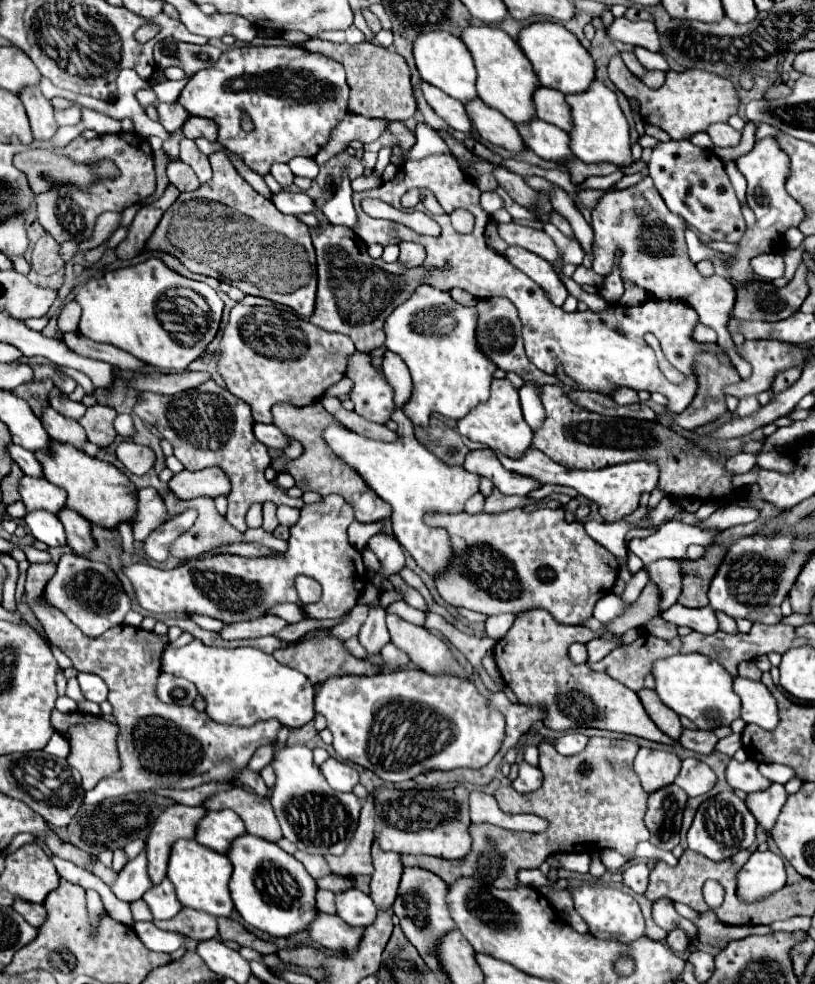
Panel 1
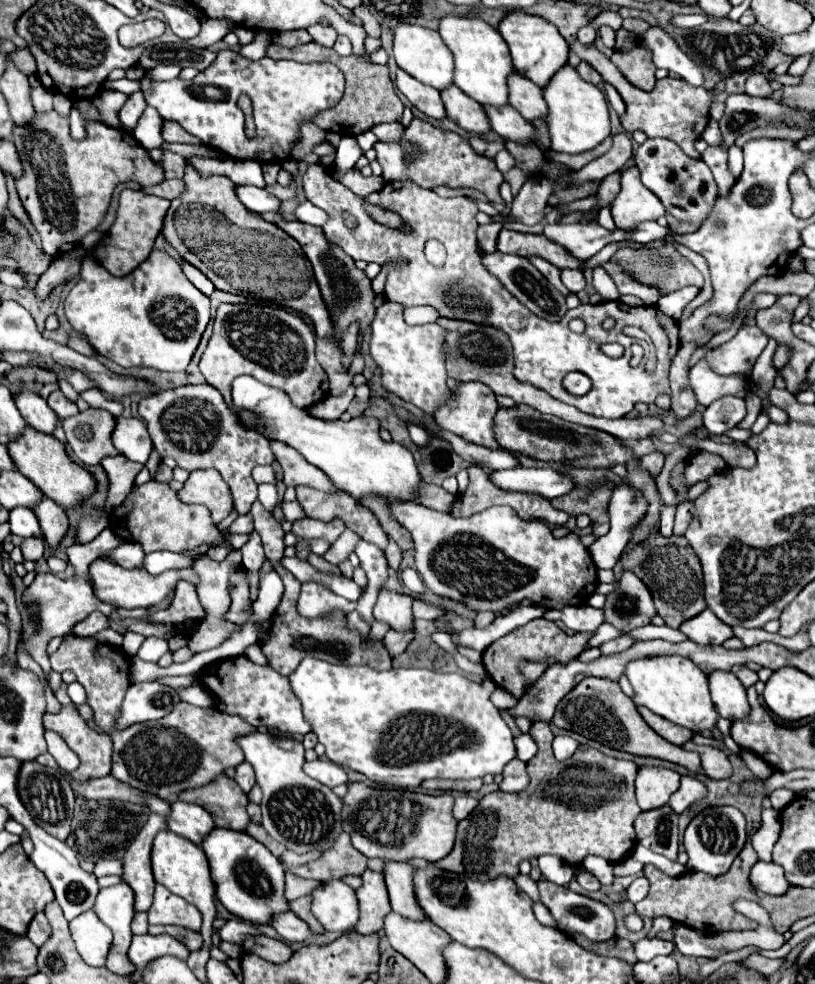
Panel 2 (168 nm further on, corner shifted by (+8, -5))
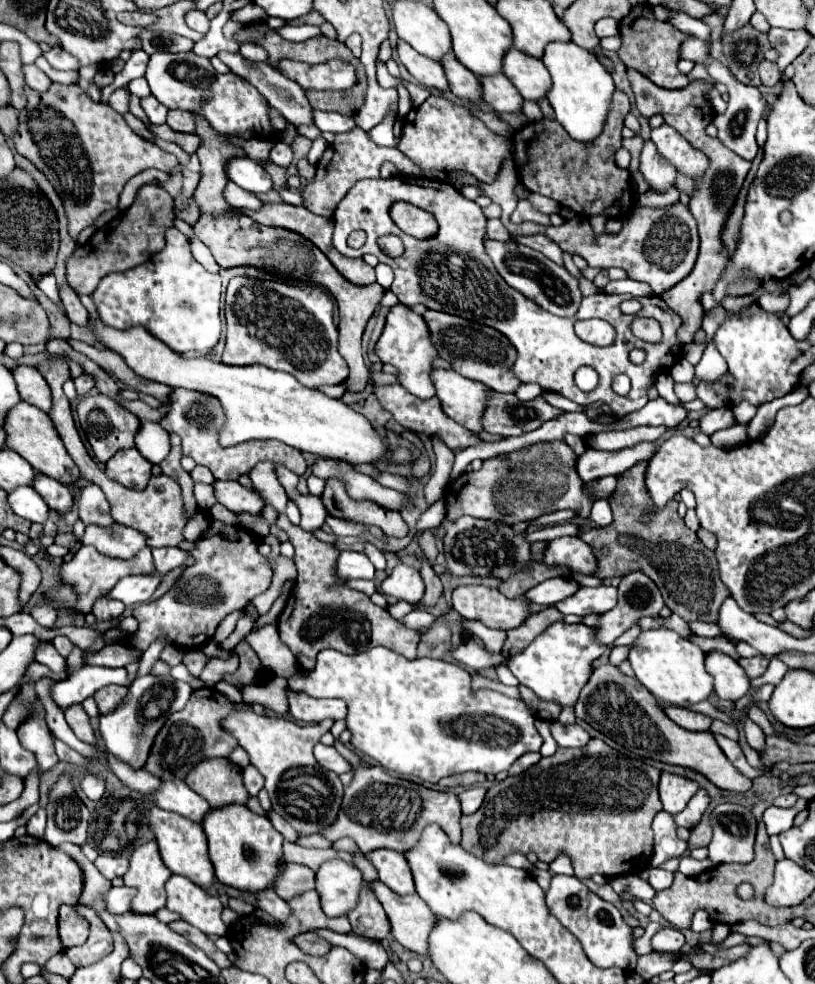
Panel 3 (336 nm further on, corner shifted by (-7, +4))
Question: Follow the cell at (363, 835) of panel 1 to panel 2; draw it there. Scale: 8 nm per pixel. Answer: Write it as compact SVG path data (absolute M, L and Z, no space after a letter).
M343 832L337 840L335 840L335 844L333 844L333 848L331 850L327 850L319 860L313 860L313 862L307 862L307 864L303 864L303 866L295 866L295 868L287 868L287 866L283 866L285 870L291 870L293 874L297 874L297 876L301 876L301 878L311 878L311 880L333 880L333 878L343 878L343 876L349 876L349 874L353 874L353 876L361 876L363 872L365 872L365 866L367 864L367 858L365 856L361 856L353 846L351 846L351 840L349 840L349 836Z

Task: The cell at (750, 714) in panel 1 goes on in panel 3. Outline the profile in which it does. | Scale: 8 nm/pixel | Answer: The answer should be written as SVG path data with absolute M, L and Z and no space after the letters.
M710 651L706 655L706 669L714 677L714 693L726 701L740 701L748 689L750 679L736 659L720 651Z

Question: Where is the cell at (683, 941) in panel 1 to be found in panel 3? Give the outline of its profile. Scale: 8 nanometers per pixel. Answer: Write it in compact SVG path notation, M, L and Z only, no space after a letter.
M664 927L652 937L652 949L660 951L660 953L682 951L684 943L686 943L686 939L684 939L682 931L674 929L674 927Z

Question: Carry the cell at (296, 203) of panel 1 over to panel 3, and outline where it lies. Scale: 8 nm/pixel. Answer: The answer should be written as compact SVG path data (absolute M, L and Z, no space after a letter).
M248 157L232 159L228 163L228 169L226 171L228 171L230 181L234 181L236 185L244 187L250 193L256 193L258 195L258 193L268 193L268 191L274 189L272 179L266 173L266 169L260 163L248 159Z

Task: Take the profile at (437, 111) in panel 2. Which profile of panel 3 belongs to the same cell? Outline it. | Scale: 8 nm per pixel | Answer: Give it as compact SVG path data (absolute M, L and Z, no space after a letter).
M398 41L398 57L420 85L424 85L428 89L448 91L448 81L444 75L444 67L440 63L420 55L406 41Z

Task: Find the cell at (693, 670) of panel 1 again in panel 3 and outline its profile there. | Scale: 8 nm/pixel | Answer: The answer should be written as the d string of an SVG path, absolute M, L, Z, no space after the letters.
M650 629L638 635L628 655L636 679L660 701L670 705L688 707L708 699L714 693L714 679L704 665L706 653L690 643L688 639L676 635L670 629Z

